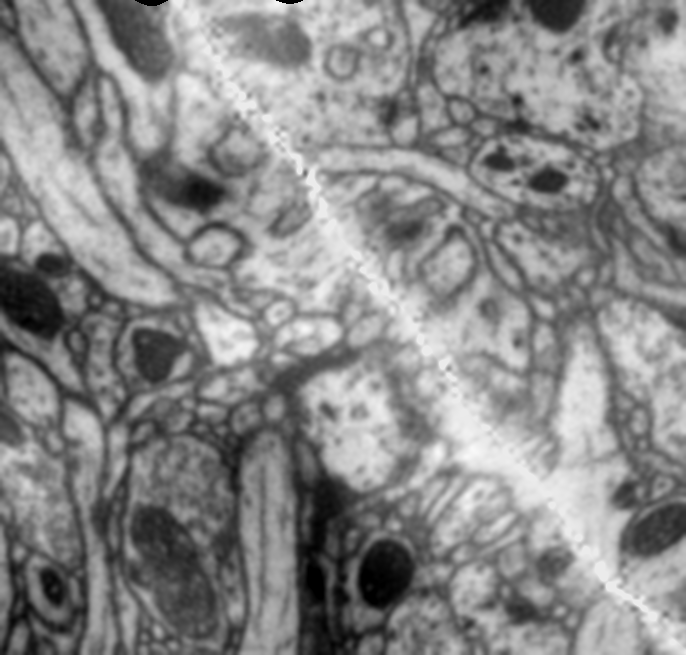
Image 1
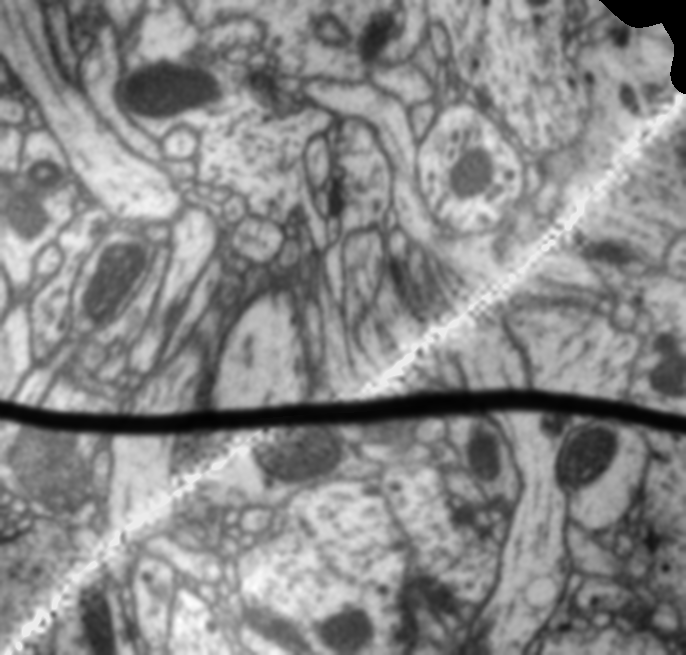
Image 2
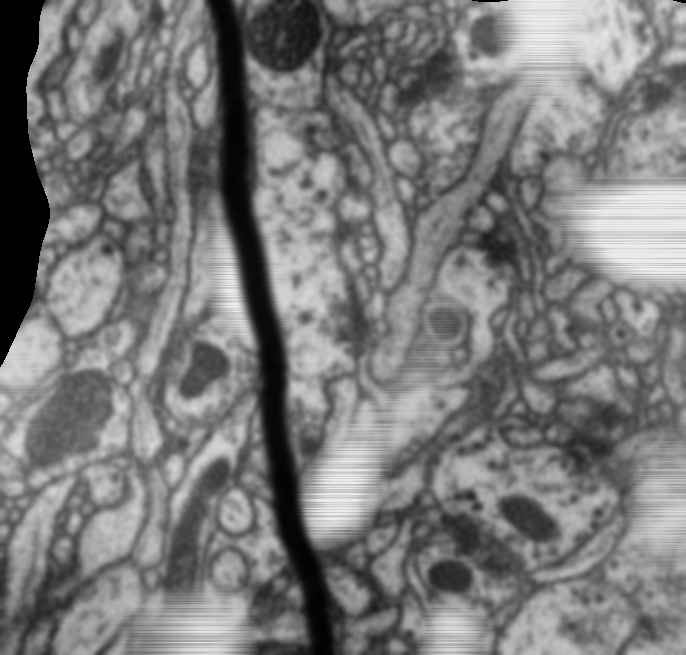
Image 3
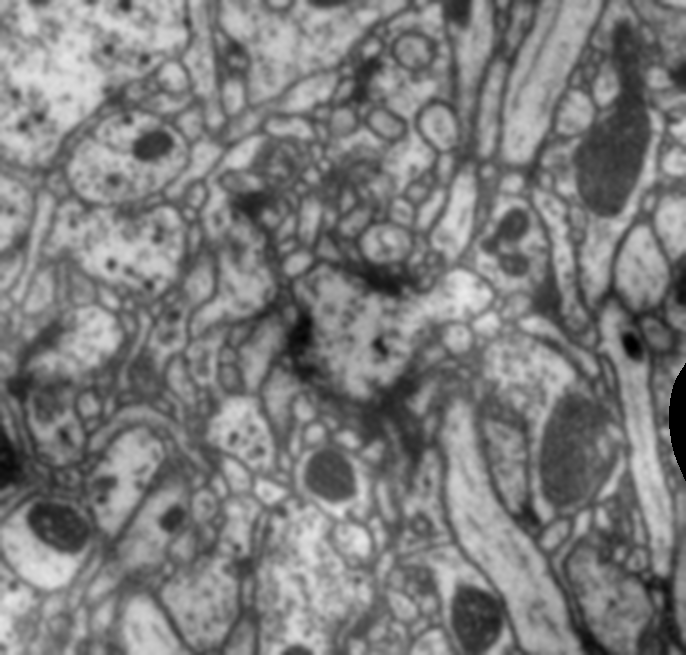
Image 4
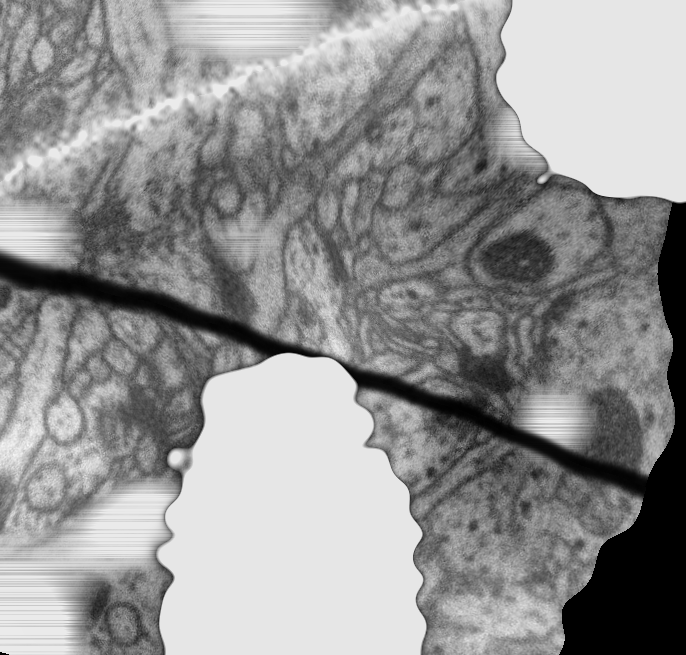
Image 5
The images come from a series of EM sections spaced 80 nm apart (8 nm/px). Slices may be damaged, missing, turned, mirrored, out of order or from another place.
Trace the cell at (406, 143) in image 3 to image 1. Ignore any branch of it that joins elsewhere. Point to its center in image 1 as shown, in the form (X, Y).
(367, 648)

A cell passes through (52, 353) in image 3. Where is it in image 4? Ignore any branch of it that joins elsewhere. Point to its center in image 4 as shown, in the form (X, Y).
(678, 223)

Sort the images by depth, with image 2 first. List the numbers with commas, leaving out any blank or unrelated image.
2, 1, 4, 5, 3

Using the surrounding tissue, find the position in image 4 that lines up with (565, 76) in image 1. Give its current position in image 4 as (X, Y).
(48, 56)

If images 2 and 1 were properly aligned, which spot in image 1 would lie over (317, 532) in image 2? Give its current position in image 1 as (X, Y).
(406, 651)

